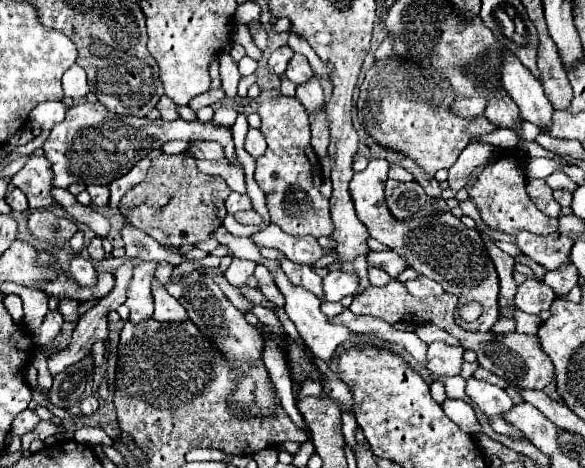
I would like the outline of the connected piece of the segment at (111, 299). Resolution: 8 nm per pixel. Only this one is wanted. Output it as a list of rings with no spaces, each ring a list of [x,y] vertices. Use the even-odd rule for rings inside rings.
[[[125,263],[115,271],[115,287],[113,293],[103,297],[95,307],[91,307],[89,311],[85,311],[79,319],[79,325],[73,331],[71,343],[69,347],[57,351],[51,359],[49,359],[49,373],[51,377],[55,377],[55,373],[61,373],[67,365],[83,359],[89,351],[91,345],[97,339],[107,339],[109,329],[107,329],[107,315],[109,311],[115,311],[119,305],[125,303],[125,291],[127,291],[127,283],[133,275],[133,265]]]

